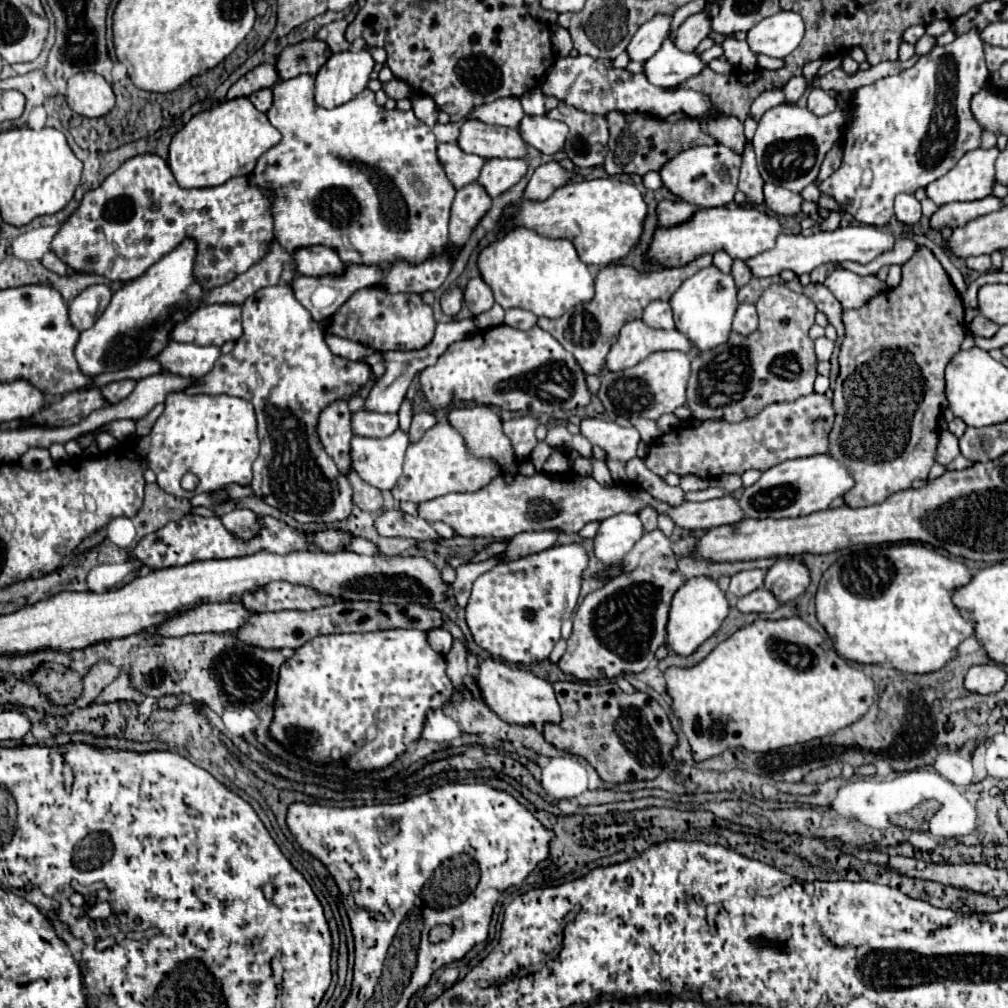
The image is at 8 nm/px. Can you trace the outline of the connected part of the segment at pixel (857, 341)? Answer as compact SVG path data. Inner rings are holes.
M920 248L916 252L916 256L912 256L904 266L902 266L902 282L898 288L892 290L884 290L880 292L874 300L870 300L866 306L858 308L858 310L844 310L844 326L846 326L846 336L844 342L840 346L840 376L836 380L836 388L834 388L834 408L836 408L836 424L834 430L830 432L830 456L844 462L848 466L848 470L852 472L856 484L854 488L850 488L844 494L844 500L850 508L862 508L862 506L872 506L872 504L880 504L884 502L888 496L900 492L900 490L908 490L912 486L914 480L920 478L928 478L928 472L932 468L932 464L936 462L936 448L938 448L938 438L940 438L940 406L944 402L944 370L950 364L952 356L960 350L960 344L966 336L966 328L964 328L964 306L960 300L960 294L956 292L956 288L950 282L950 276L946 274L946 270L942 268L942 264L936 260L936 256L928 250L928 248ZM908 406L916 406L912 420L910 420L910 428L908 428Z

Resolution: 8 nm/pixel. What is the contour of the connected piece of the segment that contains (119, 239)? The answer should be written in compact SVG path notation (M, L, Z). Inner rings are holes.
M156 154L134 156L126 160L114 174L110 174L96 190L86 192L78 210L66 220L66 224L54 236L54 254L76 272L100 274L108 280L126 282L130 278L138 278L140 274L144 274L146 266L152 266L164 254L172 252L186 236L192 236L198 242L194 272L198 282L206 290L222 286L238 274L244 274L252 264L256 264L264 256L266 246L274 238L274 234L272 216L268 212L268 194L262 188L250 186L248 178L240 176L214 188L184 190L174 180L174 174L162 166L168 164Z

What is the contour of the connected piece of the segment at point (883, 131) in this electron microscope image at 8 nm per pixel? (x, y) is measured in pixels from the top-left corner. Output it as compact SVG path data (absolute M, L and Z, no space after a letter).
M972 28L956 36L952 44L934 46L932 52L920 56L912 68L858 88L852 96L852 122L844 128L842 164L820 184L820 192L834 196L858 224L886 226L892 218L896 194L914 194L918 188L926 188L930 182L950 172L966 152L980 148L982 128L970 112L970 98L984 88L986 80L984 42L980 40L980 30Z

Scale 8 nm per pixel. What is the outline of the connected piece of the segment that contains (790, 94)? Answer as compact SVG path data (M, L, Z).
M794 76L786 86L784 86L784 94L786 94L786 100L788 102L798 102L800 100L800 96L806 92L806 88L808 88L808 84L806 84L806 80L804 80L804 76Z

